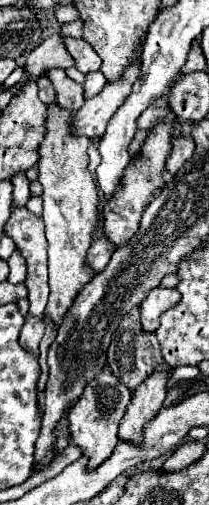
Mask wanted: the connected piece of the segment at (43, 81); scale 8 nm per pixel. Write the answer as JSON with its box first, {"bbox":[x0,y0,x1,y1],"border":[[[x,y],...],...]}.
{"bbox":[37,76,57,106],"border":[[[41,76],[37,86],[39,86],[39,98],[41,98],[41,100],[43,100],[47,106],[57,102],[57,96],[55,96],[55,88],[53,88],[53,84],[51,84],[51,80],[49,80],[49,78]]]}

